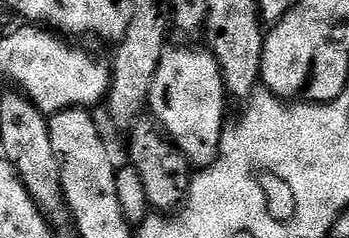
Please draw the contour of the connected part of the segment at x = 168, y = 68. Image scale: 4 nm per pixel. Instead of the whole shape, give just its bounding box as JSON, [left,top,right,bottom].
[147,45,227,168]

